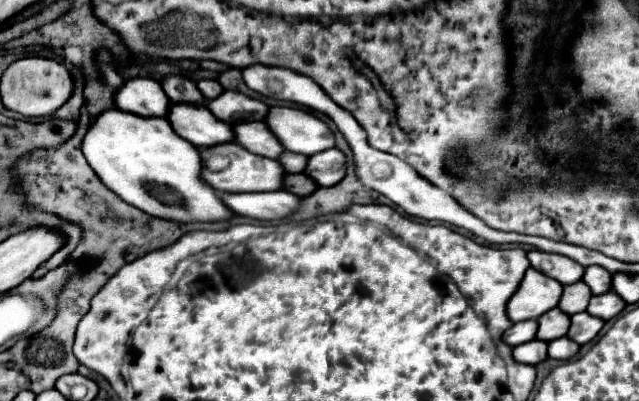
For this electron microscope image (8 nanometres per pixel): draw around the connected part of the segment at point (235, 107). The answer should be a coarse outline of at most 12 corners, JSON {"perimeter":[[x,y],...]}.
{"perimeter":[[236,90],[222,92],[206,106],[232,126],[264,120],[268,106]]}

